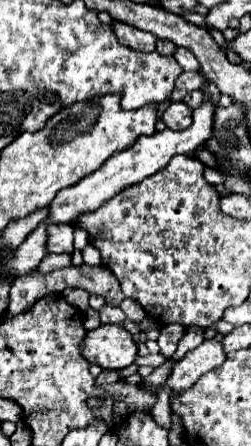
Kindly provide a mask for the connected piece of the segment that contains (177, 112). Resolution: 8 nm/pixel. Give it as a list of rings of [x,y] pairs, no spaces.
[[[175,102],[175,104],[169,104],[169,108],[163,112],[161,120],[171,130],[185,130],[187,126],[191,126],[191,114],[193,114],[193,110],[187,108],[187,104]]]

